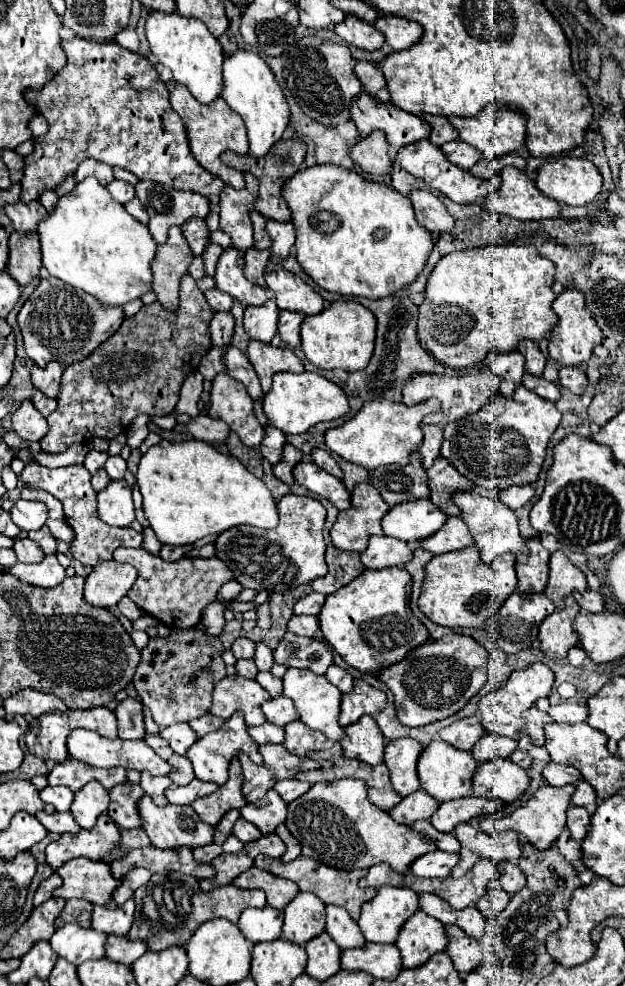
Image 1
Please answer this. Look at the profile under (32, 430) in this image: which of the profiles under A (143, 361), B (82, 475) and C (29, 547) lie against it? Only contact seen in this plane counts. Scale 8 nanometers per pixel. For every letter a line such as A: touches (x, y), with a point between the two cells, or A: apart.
A: touches (48, 431)
B: apart
C: apart

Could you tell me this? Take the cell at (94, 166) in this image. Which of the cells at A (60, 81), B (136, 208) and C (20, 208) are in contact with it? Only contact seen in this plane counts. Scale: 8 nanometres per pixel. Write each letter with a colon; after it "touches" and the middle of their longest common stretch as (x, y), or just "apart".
A: touches (93, 159)
B: apart
C: apart

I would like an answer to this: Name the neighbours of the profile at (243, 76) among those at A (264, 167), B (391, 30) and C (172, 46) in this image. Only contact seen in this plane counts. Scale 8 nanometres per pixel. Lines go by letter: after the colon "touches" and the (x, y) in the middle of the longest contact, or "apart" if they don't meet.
A: touches (267, 154)
B: apart
C: touches (222, 76)

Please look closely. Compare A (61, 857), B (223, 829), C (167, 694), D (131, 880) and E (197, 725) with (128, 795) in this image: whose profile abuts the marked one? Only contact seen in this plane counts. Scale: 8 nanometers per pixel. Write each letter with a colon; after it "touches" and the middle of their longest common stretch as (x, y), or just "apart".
A: touches (113, 821)
B: apart
C: apart
D: apart
E: apart

